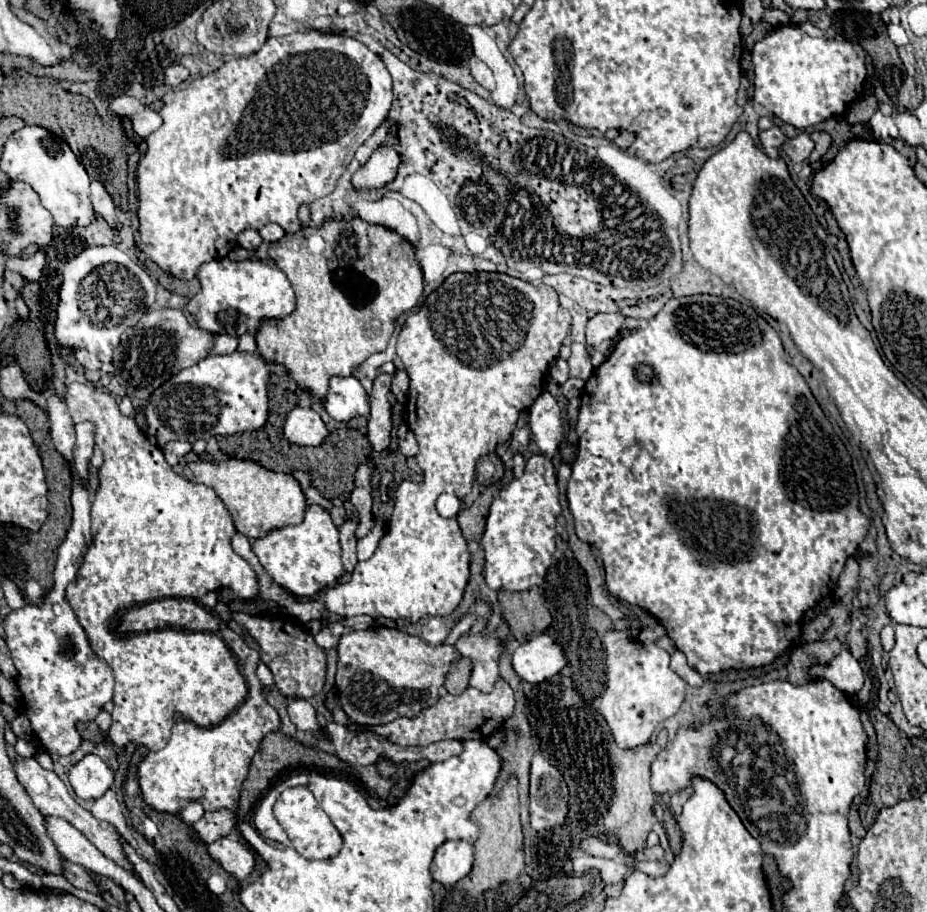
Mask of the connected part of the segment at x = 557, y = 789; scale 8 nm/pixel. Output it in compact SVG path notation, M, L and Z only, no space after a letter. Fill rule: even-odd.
M541 754L533 756L529 800L531 826L535 830L551 830L565 822L569 812L567 784L559 770Z

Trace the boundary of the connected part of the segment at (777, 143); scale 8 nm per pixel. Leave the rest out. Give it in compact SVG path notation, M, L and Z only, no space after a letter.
M773 126L765 132L759 132L759 138L761 138L763 148L777 148L777 150L787 142L787 138L783 136L783 132L777 126Z

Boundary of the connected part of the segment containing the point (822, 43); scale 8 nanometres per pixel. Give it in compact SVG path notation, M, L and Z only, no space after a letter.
M777 26L769 36L753 46L751 52L755 66L753 82L753 104L761 104L769 114L781 118L783 122L805 130L809 126L821 124L833 116L843 116L845 110L863 94L863 84L867 78L865 50L859 44L847 42L843 38L811 38L799 26Z

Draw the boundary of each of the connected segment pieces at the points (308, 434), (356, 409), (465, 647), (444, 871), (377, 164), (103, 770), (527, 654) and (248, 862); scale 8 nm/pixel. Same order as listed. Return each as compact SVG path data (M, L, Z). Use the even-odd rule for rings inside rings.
M293 408L285 420L283 436L295 446L321 446L329 430L321 416L311 408Z
M355 376L337 378L329 382L329 394L325 398L325 410L337 422L349 422L359 416L369 416L371 404L365 388Z
M483 634L463 636L455 644L455 648L461 656L471 658L473 662L473 674L469 686L481 692L491 692L499 678L499 668L497 668L499 652L501 652L499 640L487 640L487 636Z
M461 840L441 844L431 864L431 876L435 882L451 888L455 882L465 878L473 866L473 846Z
M389 126L385 142L381 142L369 160L361 164L361 168L353 174L353 188L355 190L373 190L373 188L383 188L389 182L395 180L399 164L401 164L401 154L397 150L399 146L399 128Z
M87 754L69 770L69 782L81 800L103 796L113 784L113 770L95 754Z
M537 634L513 652L515 672L531 682L539 684L559 674L567 666L561 646L549 634Z
M227 836L219 838L207 846L207 852L215 862L221 864L223 870L227 870L237 880L245 880L255 866L253 852L242 842L242 837L239 840Z

